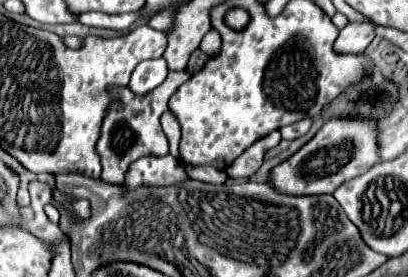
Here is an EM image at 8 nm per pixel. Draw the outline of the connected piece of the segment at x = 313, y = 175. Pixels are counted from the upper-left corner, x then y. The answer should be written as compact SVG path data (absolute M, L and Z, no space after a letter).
M329 119L315 137L295 155L275 165L269 173L269 185L285 195L321 195L333 193L345 181L359 177L377 163L377 139L373 121L365 119Z

